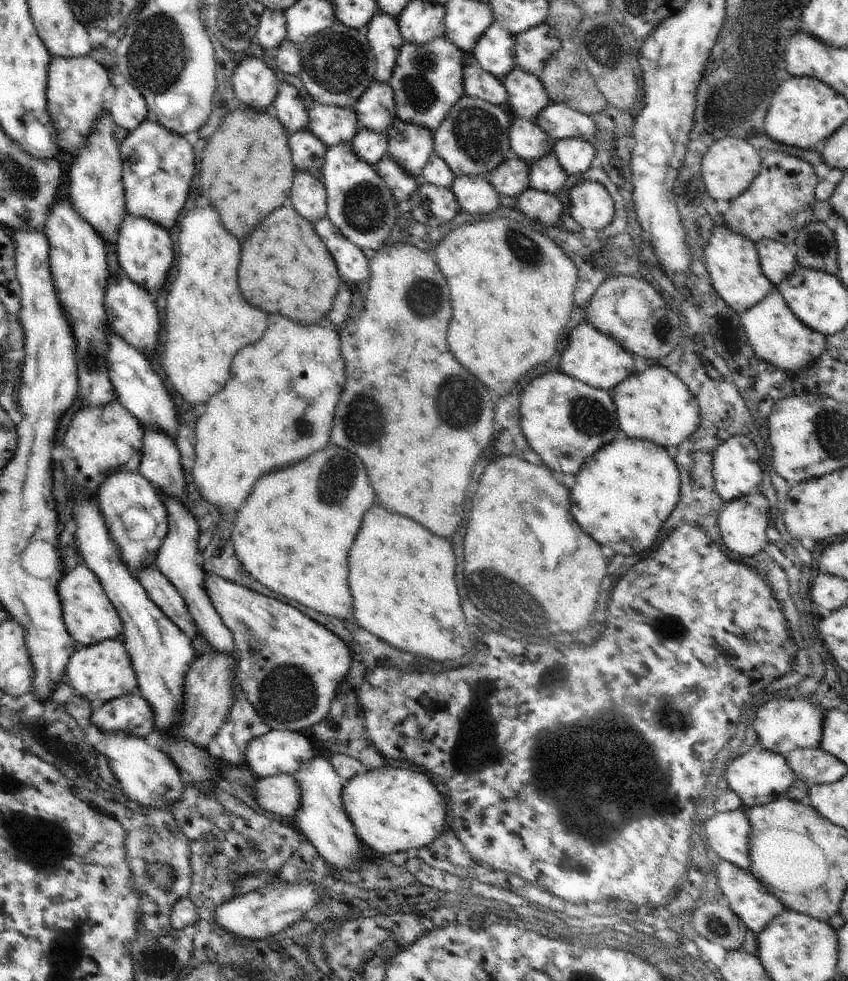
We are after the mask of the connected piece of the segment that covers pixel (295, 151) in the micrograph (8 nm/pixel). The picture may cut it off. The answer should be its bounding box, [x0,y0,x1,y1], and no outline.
[290,128,327,178]

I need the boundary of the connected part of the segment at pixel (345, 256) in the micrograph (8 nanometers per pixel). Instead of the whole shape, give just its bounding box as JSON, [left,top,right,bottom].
[314,214,371,289]

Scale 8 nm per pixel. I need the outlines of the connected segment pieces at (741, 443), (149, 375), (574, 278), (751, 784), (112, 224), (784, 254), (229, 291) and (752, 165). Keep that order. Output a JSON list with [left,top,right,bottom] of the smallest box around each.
[[712,436,762,502],[106,329,178,436],[433,218,578,396],[720,744,797,809],[68,111,126,246],[755,238,798,287],[162,206,266,406],[700,135,762,202]]

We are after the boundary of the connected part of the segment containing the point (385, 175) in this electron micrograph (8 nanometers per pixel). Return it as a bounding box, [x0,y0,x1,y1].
[376,156,423,203]

